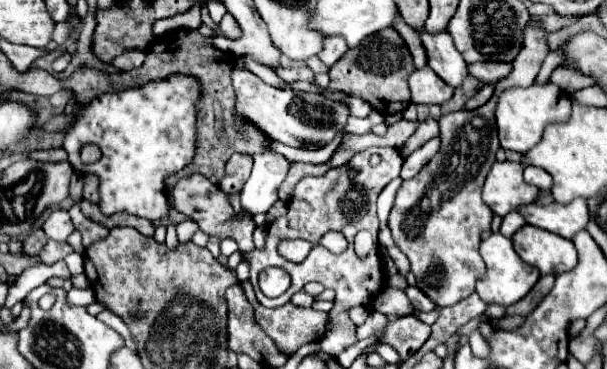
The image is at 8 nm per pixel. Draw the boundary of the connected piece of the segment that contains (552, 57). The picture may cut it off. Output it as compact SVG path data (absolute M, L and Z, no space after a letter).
M559 49L552 50L551 53L545 57L545 61L543 61L543 67L541 67L541 71L539 71L539 77L537 77L537 81L535 81L535 83L539 83L539 85L545 85L545 83L547 83L547 77L553 73L553 69L557 69L557 67L563 63L563 59L565 59L563 51Z

